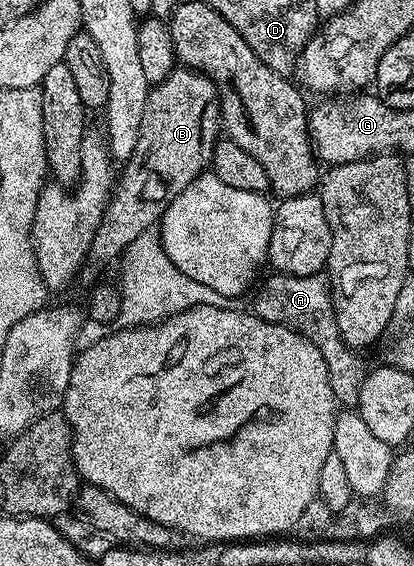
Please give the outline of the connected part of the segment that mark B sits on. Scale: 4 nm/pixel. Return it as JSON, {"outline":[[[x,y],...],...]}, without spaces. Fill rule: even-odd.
{"outline":[[[178,66],[164,82],[151,87],[144,102],[144,118],[140,118],[140,142],[136,142],[132,158],[125,161],[126,169],[119,180],[117,177],[100,226],[96,226],[88,257],[91,265],[115,263],[129,244],[161,221],[166,207],[207,171],[222,131],[218,87],[203,72]]]}

